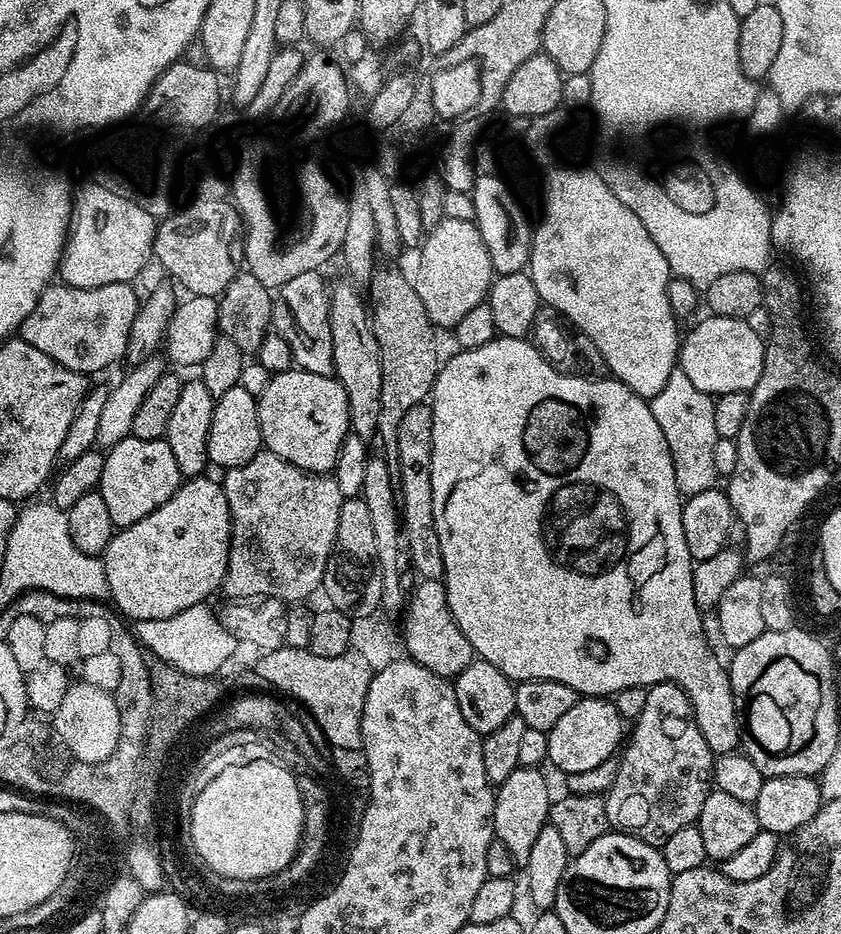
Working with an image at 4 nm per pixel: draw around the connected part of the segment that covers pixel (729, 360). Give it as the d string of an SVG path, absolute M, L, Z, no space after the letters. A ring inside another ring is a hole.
M711 314L705 315L705 317L705 320L698 321L689 332L687 329L686 335L683 337L678 357L679 371L684 372L686 378L690 378L690 382L694 382L694 386L698 386L698 390L702 390L713 398L722 394L751 392L752 387L758 382L758 378L762 378L765 337L754 334L754 330L750 330L747 320L722 318Z

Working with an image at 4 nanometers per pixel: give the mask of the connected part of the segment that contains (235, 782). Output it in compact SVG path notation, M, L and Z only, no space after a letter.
M272 758L254 760L240 766L231 764L198 794L193 804L192 836L196 853L218 875L228 879L265 879L278 874L296 856L303 833L304 803L296 776Z

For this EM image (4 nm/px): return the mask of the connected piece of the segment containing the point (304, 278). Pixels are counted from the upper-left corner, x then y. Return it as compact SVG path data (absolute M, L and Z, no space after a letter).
M319 271L307 272L306 274L298 274L295 278L290 278L290 282L286 282L278 289L278 296L284 299L284 308L288 311L288 316L292 320L288 320L284 325L278 328L280 336L286 338L286 342L290 342L290 350L292 351L293 365L301 372L309 372L310 374L322 374L323 376L331 376L334 373L334 342L332 341L332 301L330 299L329 281L324 281L320 277Z

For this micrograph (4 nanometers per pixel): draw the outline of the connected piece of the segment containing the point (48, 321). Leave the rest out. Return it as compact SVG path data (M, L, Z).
M53 282L42 290L40 301L26 314L18 329L19 339L30 342L42 350L50 358L54 358L62 366L75 372L91 374L100 372L111 366L115 360L123 361L128 350L130 326L134 322L134 314L140 309L141 297L136 296L131 283L114 282L106 286L93 288L75 288L63 282Z

